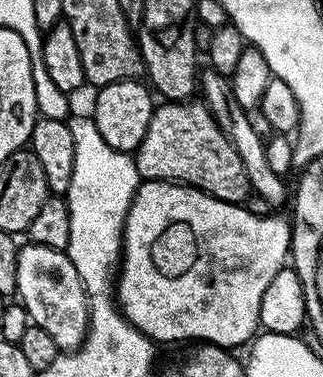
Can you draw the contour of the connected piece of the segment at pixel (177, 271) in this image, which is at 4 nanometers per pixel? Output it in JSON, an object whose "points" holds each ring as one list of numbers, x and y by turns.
{"points":[[148,182,140,185,139,191,133,196,127,219,123,225,123,252,121,265,117,271,117,301,119,309,123,311,129,321,138,328,146,338,156,344,162,342,183,342,186,338,199,338,200,343,224,348,246,347,256,337,260,329,259,313,261,300,265,290,277,276,279,270,285,266,291,249,292,223,283,218,278,218,278,213,272,212,265,216,255,216,247,213,247,207,234,202,222,202,221,199,197,190,193,186,178,182]]}

